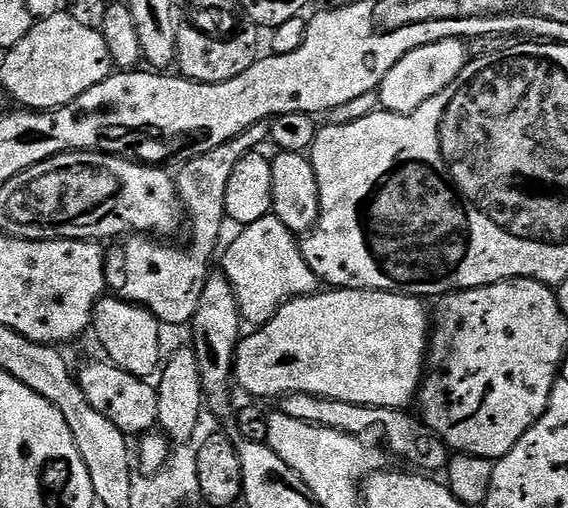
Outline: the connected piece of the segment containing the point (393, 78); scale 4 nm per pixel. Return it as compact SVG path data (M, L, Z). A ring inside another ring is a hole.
M446 38L433 44L425 44L413 52L409 52L385 76L385 80L377 91L379 95L379 105L389 114L411 114L425 100L437 96L453 80L457 80L460 72L467 67L469 61L468 47L460 39Z

